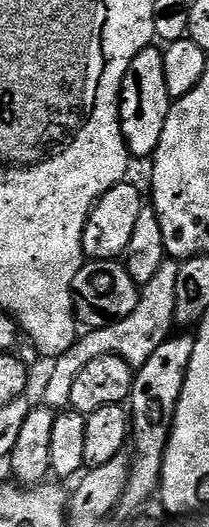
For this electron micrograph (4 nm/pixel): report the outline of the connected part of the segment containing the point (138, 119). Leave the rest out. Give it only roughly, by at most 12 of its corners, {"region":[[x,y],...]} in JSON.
{"region":[[163,49],[140,50],[118,95],[131,157],[153,157],[172,103]]}

